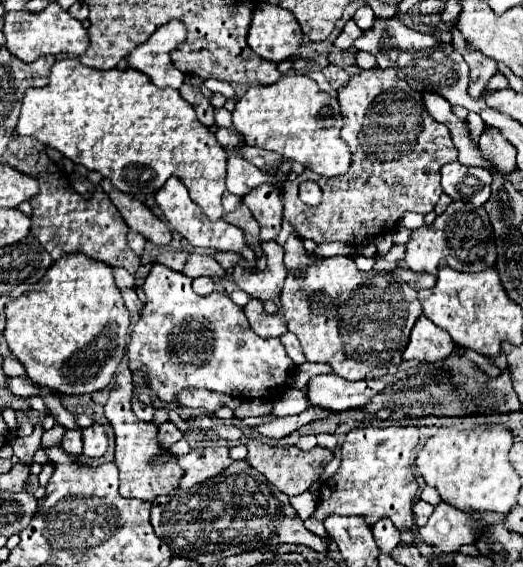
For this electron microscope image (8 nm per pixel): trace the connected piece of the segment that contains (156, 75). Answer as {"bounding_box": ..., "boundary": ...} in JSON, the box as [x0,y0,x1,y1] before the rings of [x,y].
{"bounding_box":[127,36,185,88],"boundary":[[[153,36],[127,54],[127,64],[147,74],[159,88],[179,88],[185,78],[185,74],[173,66],[167,44]]]}

